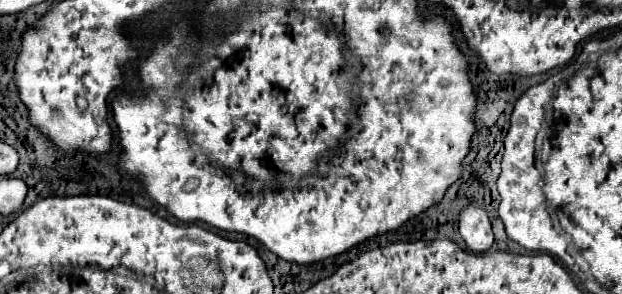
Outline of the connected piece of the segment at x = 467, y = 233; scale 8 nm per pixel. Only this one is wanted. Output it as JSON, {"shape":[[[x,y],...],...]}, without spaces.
{"shape":[[[467,205],[459,215],[459,233],[473,253],[485,253],[493,245],[489,215],[483,207]]]}

